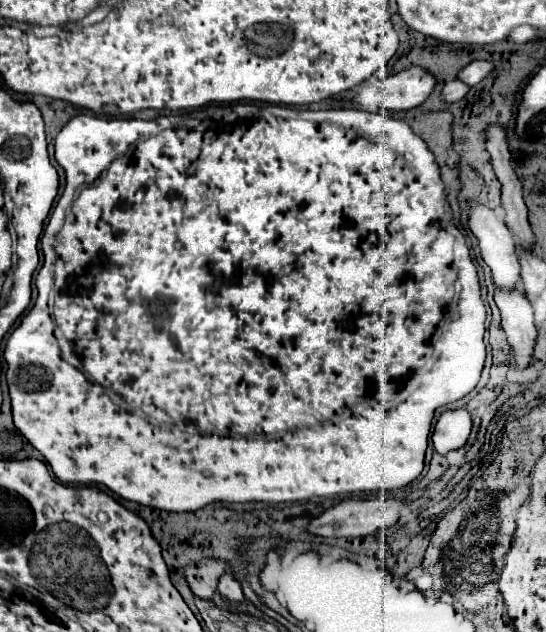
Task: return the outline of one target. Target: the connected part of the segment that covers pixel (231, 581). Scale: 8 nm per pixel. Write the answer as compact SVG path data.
M228 570L224 576L220 576L220 586L218 586L218 590L220 590L220 594L222 594L224 598L228 598L230 602L240 602L240 600L244 598L242 586L240 586L240 582L238 582L238 578L234 576L232 570Z

